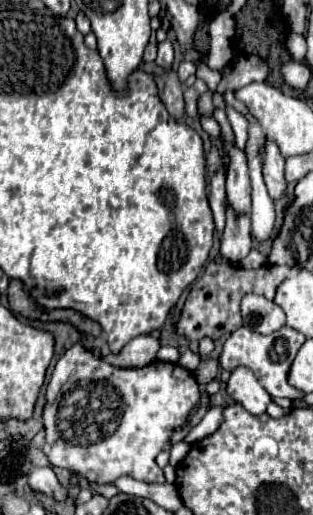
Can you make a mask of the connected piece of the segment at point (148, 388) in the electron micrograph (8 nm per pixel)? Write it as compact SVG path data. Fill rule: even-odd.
M83 344L71 346L57 362L53 370L53 378L47 386L47 406L43 410L43 422L47 430L47 458L53 466L61 466L71 470L73 474L85 476L89 482L99 486L115 484L121 476L131 476L143 482L165 482L163 470L155 464L155 456L167 448L167 438L175 428L181 428L187 414L199 400L197 380L189 370L179 364L155 360L143 368L117 368L107 364L103 358L97 358ZM81 384L95 384L97 396L103 390L103 402L85 402L77 400Z

